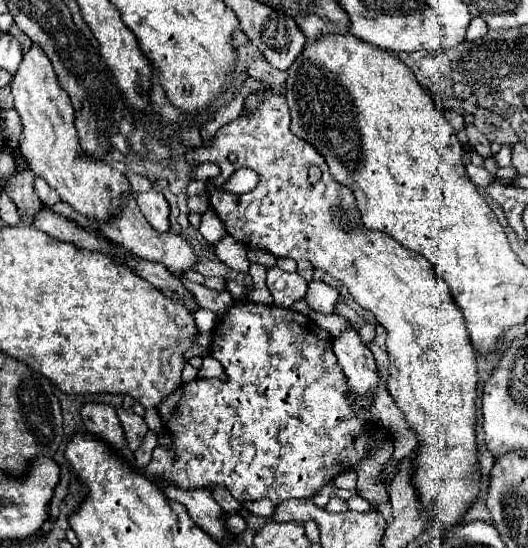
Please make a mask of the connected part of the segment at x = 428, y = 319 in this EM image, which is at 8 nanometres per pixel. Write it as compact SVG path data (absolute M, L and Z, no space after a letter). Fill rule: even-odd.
M262 89L254 91L260 97L260 103L254 113L240 113L238 119L220 127L216 135L206 141L202 147L190 149L184 155L184 161L190 165L200 163L216 163L220 167L220 175L210 179L208 195L210 207L222 219L224 229L236 241L246 247L264 249L270 255L288 257L294 261L306 259L314 269L330 273L338 281L342 281L350 295L364 309L372 311L376 321L386 329L386 351L390 357L390 381L388 391L394 397L396 405L402 409L406 421L418 435L418 449L414 459L414 485L420 493L420 501L424 507L434 509L434 525L442 531L460 525L462 515L468 511L472 501L480 491L480 465L478 465L478 449L476 449L476 353L470 343L470 335L464 325L464 317L460 307L454 303L446 281L440 275L434 275L434 267L418 253L404 249L390 235L380 231L370 231L360 221L360 211L356 207L354 193L350 187L338 183L330 171L322 155L318 151L298 139L290 131L290 113L286 105L286 97L272 91ZM318 165L322 169L322 179L318 183L308 181L308 167ZM240 167L254 169L260 175L256 189L234 195L226 191L218 191L218 185L224 183L224 173L234 173Z

